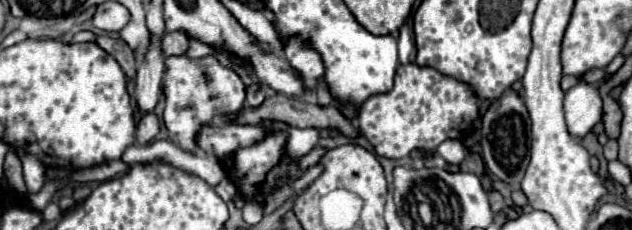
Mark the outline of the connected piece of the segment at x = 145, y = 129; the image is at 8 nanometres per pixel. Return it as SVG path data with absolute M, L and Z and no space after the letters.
M143 113L139 125L137 125L137 141L141 145L149 143L155 139L155 135L159 133L159 117L155 113Z

